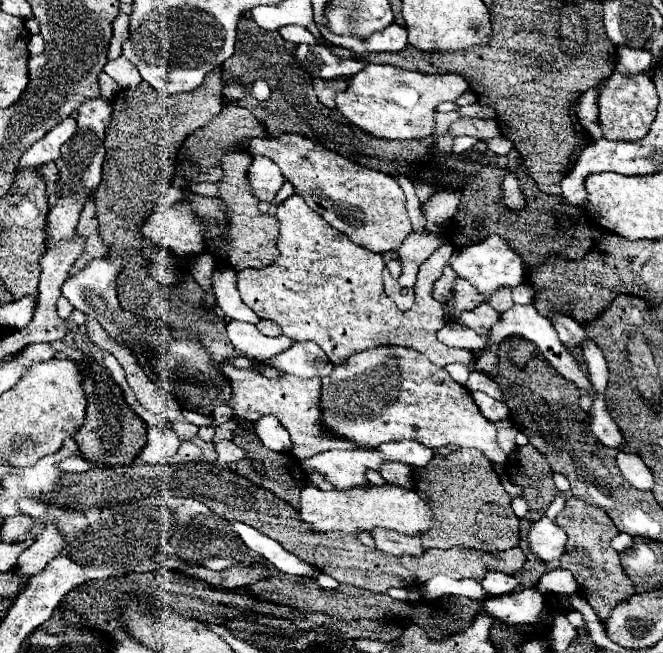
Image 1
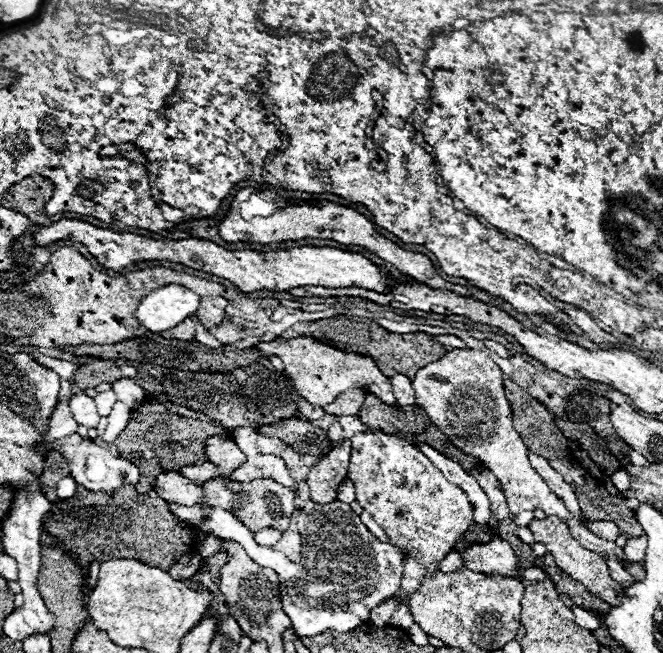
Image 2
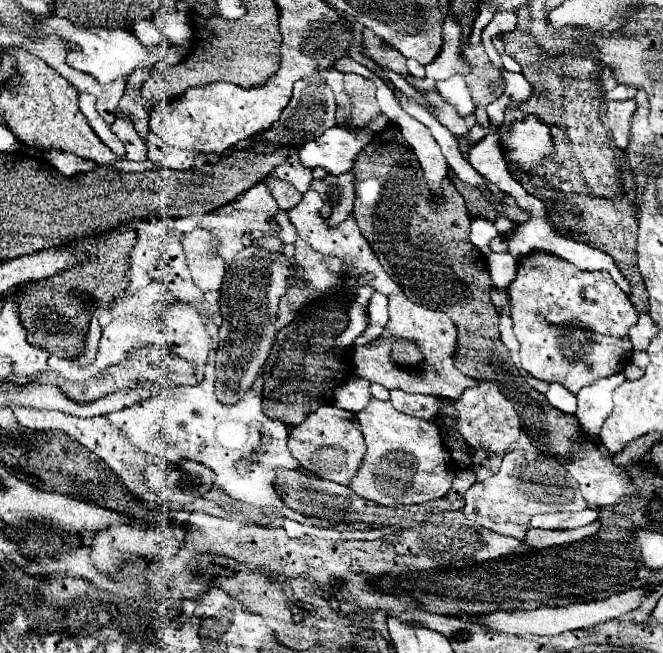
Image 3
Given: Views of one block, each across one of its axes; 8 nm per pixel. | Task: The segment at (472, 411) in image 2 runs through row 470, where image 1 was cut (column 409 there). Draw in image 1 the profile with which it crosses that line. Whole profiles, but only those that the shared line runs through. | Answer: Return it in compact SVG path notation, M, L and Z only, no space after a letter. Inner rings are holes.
M384 484L356 488L356 492L324 492L316 486L306 486L300 494L300 520L310 532L372 532L374 528L394 530L406 536L422 536L432 530L432 512L428 504L414 492Z

